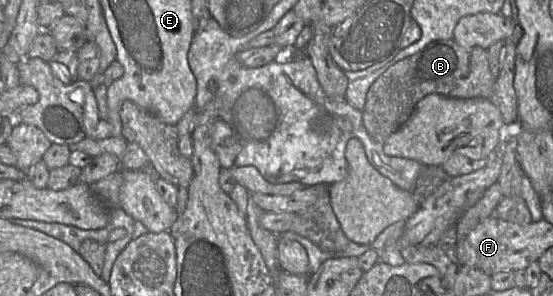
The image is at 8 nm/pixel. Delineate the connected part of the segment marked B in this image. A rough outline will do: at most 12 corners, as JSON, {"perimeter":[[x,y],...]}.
{"perimeter":[[431,41],[388,67],[362,109],[383,145],[426,95],[489,99],[486,49]]}

